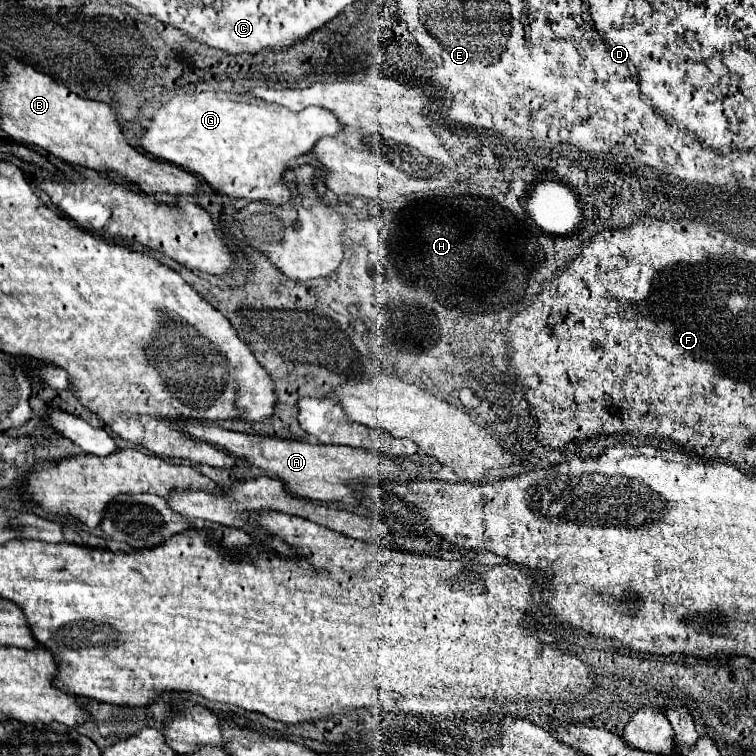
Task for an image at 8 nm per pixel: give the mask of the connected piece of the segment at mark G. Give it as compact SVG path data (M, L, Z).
M199 92L175 96L157 110L151 128L139 138L139 146L159 160L201 176L221 194L287 204L293 198L293 186L283 182L289 160L309 154L319 138L341 132L343 126L331 110L311 106L301 112L291 112L285 106L263 102L255 96Z

